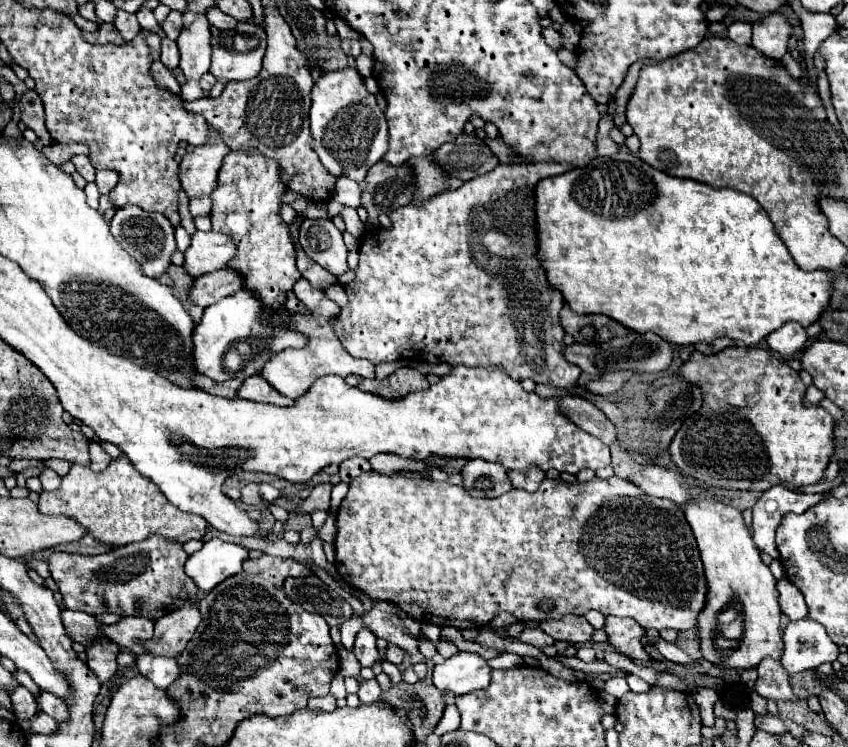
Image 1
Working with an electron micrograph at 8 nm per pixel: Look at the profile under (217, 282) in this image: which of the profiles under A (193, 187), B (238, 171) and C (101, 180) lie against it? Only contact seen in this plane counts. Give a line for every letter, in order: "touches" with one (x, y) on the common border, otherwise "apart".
A: apart
B: touches (238, 273)
C: apart

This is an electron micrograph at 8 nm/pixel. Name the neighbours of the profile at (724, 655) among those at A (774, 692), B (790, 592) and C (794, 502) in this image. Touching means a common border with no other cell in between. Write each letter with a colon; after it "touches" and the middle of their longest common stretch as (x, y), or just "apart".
A: touches (767, 657)
B: touches (778, 597)
C: touches (755, 544)

